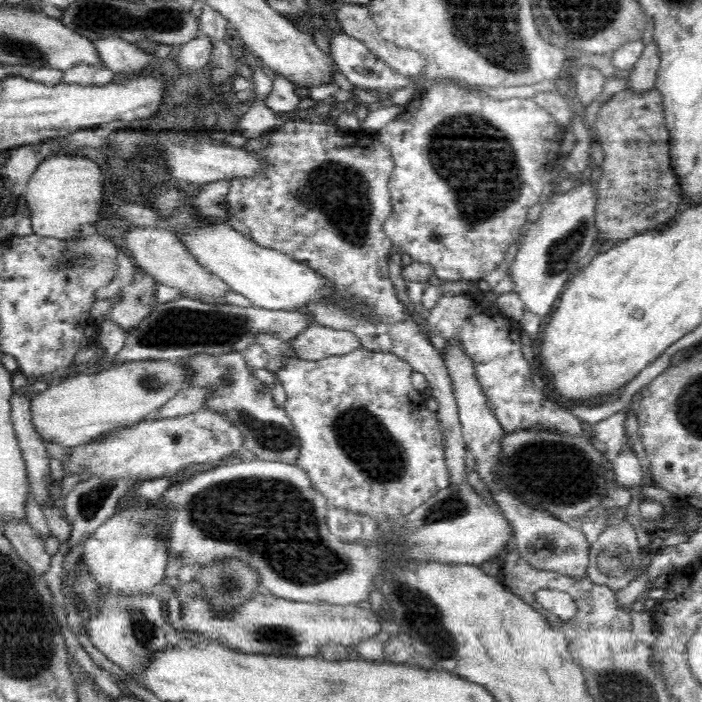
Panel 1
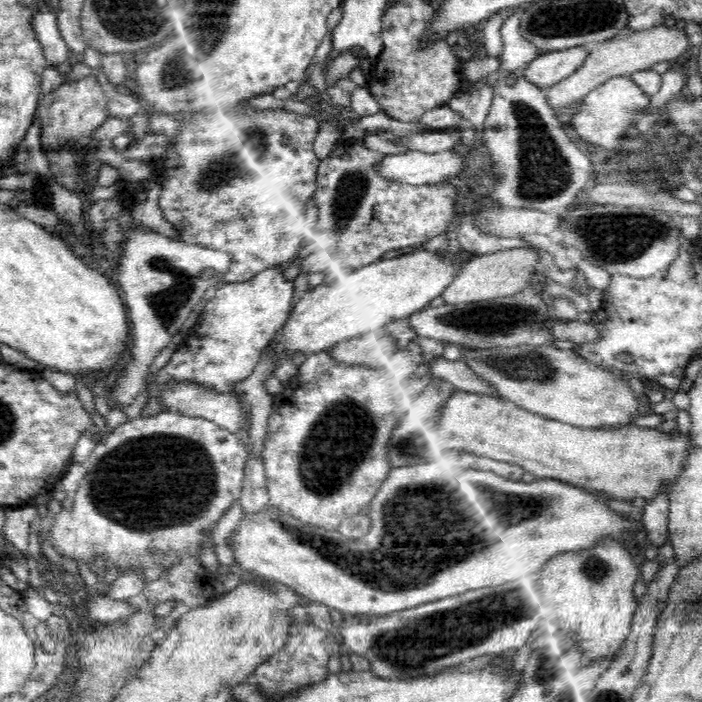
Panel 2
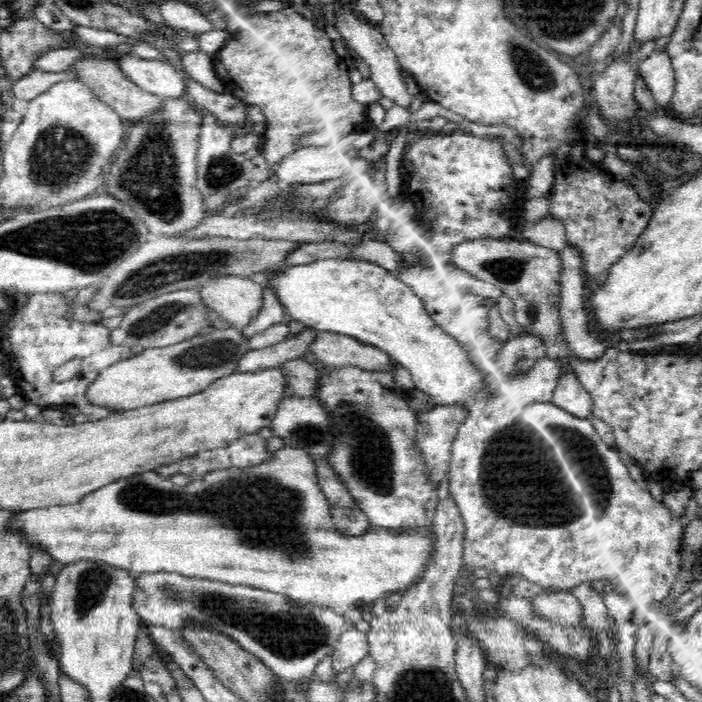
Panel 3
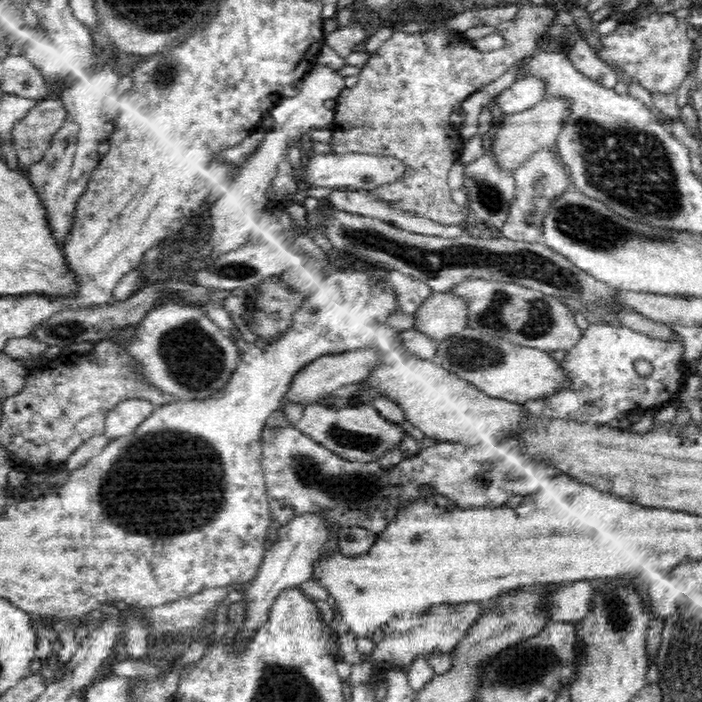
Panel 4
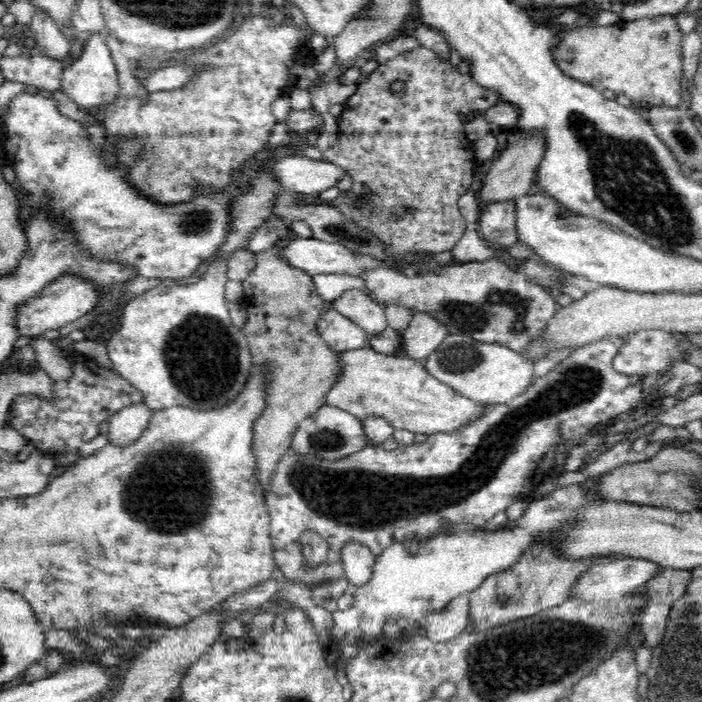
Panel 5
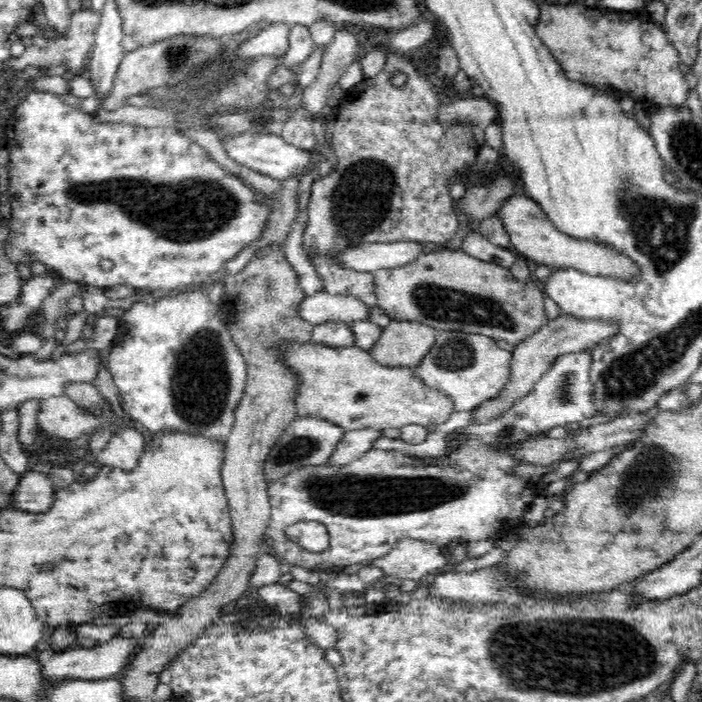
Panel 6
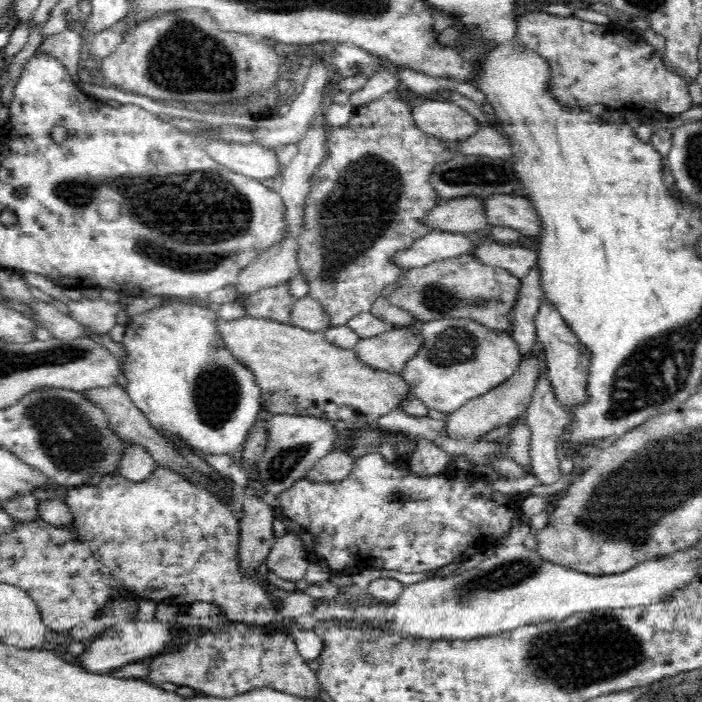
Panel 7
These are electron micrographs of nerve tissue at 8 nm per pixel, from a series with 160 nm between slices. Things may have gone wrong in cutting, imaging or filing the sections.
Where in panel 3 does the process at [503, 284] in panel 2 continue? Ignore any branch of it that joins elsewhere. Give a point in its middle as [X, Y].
[236, 301]

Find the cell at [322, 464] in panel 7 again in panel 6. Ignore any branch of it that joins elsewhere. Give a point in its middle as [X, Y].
[357, 442]

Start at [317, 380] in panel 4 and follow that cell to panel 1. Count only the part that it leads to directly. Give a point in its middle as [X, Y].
[315, 342]

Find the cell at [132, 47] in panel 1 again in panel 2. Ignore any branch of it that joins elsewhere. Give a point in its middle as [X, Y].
[550, 68]

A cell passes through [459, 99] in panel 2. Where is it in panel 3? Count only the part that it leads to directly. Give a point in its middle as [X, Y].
[219, 173]

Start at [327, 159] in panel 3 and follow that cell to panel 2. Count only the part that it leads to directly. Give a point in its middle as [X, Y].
[412, 168]

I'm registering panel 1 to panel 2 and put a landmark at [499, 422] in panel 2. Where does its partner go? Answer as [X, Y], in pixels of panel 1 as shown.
[199, 424]

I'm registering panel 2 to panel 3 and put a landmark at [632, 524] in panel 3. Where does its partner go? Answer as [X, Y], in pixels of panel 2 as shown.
[70, 531]

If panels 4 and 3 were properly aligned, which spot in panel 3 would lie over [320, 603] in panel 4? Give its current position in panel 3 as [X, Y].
[387, 595]

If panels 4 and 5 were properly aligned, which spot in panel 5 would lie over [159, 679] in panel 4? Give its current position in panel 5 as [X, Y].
[165, 686]

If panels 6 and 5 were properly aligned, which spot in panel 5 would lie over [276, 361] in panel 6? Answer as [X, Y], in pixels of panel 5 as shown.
[289, 357]

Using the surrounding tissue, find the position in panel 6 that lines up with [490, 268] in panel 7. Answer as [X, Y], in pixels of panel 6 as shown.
[484, 272]

